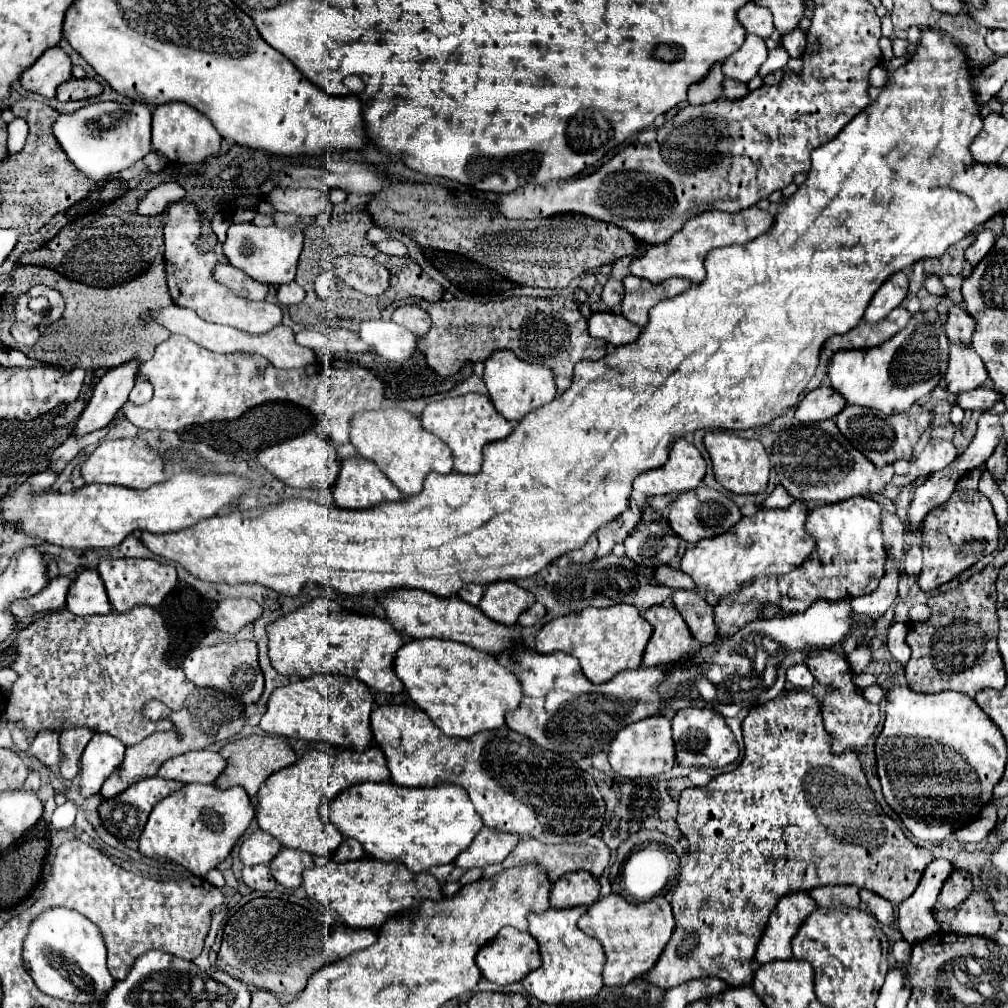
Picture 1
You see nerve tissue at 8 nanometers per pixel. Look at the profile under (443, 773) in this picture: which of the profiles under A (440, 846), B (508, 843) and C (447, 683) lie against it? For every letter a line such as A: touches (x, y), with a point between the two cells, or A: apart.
A: touches (446, 782)
B: touches (502, 831)
C: touches (453, 736)

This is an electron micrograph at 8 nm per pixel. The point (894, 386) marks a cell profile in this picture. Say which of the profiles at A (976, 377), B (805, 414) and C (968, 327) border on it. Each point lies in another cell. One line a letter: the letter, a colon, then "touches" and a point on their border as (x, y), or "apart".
A: touches (948, 361)
B: touches (837, 391)
C: touches (946, 334)

